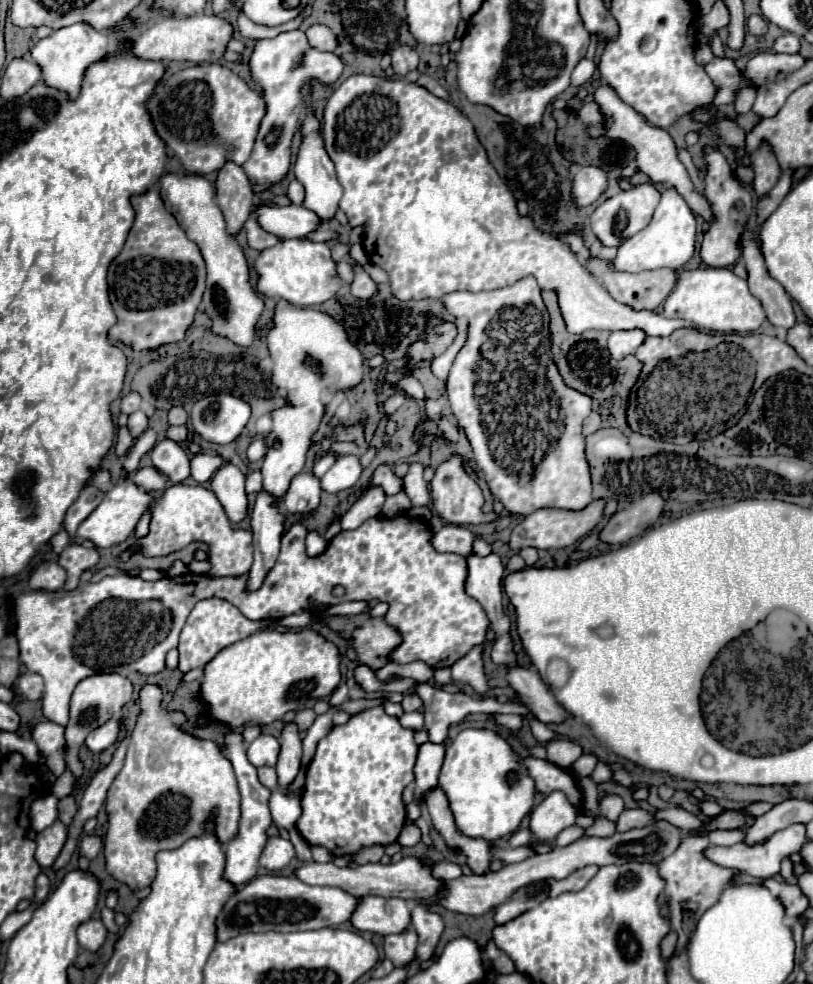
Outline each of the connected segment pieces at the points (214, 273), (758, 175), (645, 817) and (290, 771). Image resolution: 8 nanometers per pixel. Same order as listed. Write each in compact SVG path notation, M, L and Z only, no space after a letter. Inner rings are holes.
M162 176L162 198L166 210L176 216L178 224L190 240L194 240L206 262L206 292L200 308L212 318L212 332L228 336L240 346L250 346L254 342L254 326L264 310L262 298L254 292L250 284L250 268L246 256L236 244L236 238L226 234L224 216L214 204L214 188L204 176Z
M762 142L752 154L752 168L754 168L754 190L758 196L768 194L774 184L778 182L782 170L776 162L776 156L768 142Z
M636 808L636 810L624 810L616 824L618 824L618 832L628 832L630 828L646 828L650 820L656 820L654 814L650 814L648 810Z
M288 722L282 736L280 736L280 756L276 762L278 772L278 788L288 794L288 786L294 782L298 770L300 770L300 758L302 758L302 740L298 734L298 728L294 722Z

